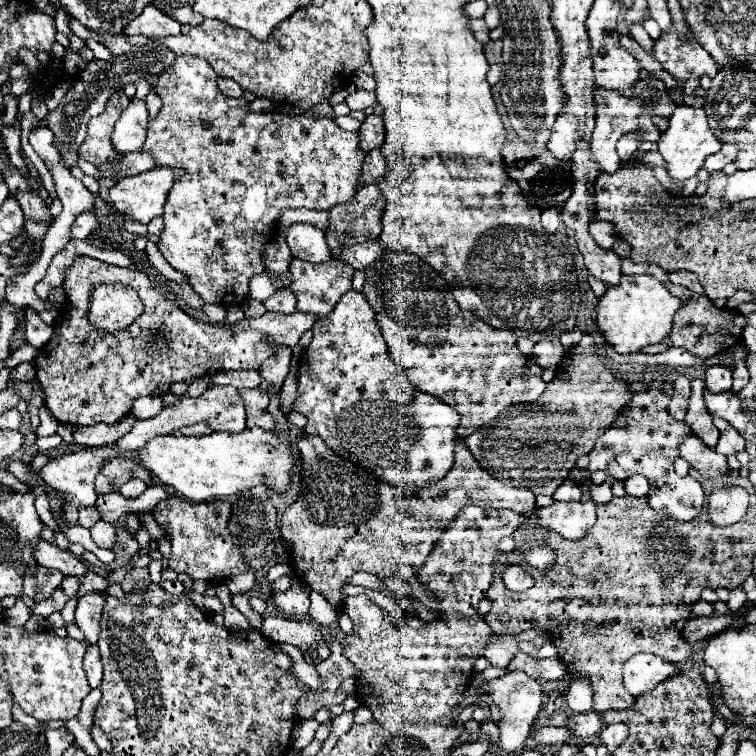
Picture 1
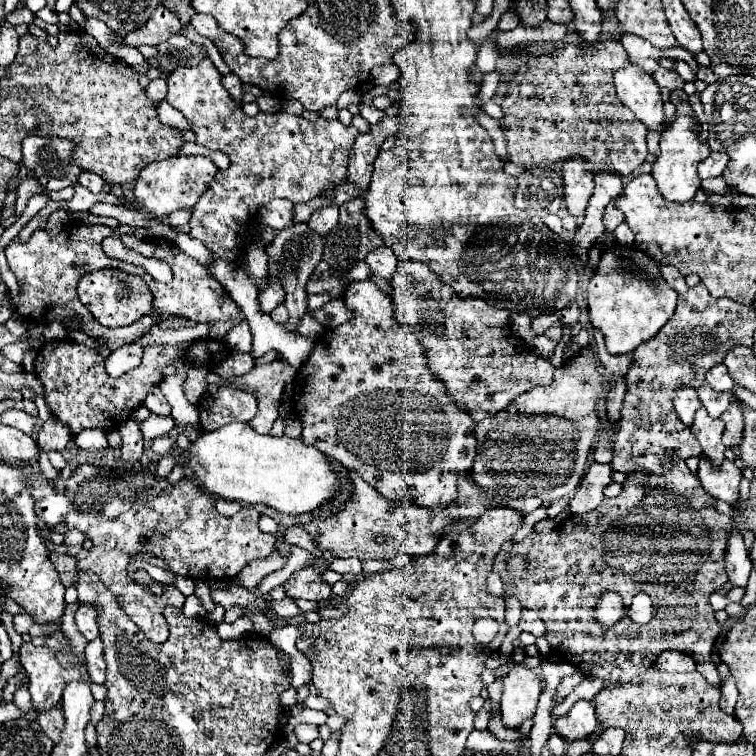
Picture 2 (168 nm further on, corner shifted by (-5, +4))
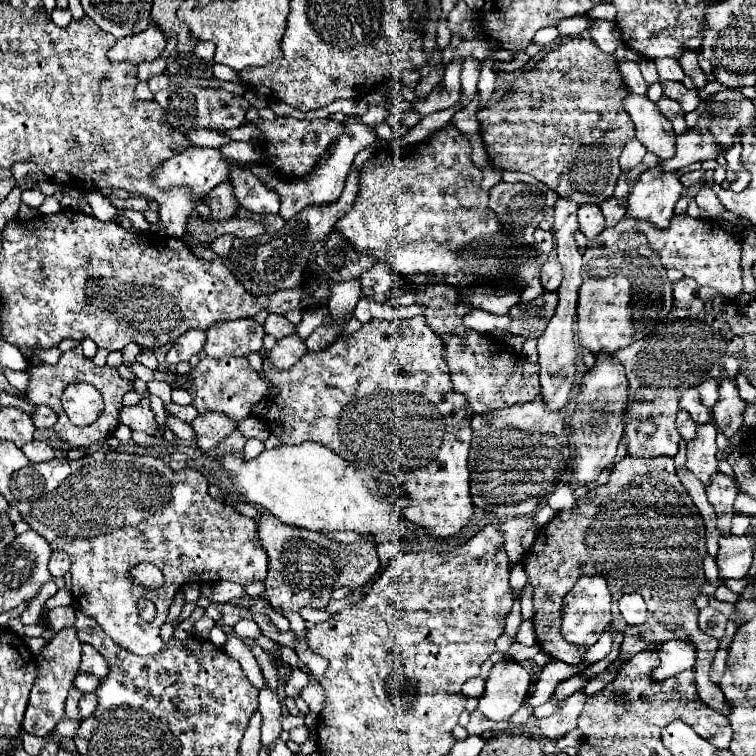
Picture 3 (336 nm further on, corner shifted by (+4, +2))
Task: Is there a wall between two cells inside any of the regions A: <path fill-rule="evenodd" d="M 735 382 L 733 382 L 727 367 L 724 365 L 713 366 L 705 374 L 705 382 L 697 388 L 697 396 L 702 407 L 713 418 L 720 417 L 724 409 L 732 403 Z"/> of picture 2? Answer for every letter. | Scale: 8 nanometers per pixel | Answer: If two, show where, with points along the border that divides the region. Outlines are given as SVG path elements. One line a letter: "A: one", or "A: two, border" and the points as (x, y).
A: two, border (704, 382), (716, 391), (726, 392), (730, 390), (732, 392)

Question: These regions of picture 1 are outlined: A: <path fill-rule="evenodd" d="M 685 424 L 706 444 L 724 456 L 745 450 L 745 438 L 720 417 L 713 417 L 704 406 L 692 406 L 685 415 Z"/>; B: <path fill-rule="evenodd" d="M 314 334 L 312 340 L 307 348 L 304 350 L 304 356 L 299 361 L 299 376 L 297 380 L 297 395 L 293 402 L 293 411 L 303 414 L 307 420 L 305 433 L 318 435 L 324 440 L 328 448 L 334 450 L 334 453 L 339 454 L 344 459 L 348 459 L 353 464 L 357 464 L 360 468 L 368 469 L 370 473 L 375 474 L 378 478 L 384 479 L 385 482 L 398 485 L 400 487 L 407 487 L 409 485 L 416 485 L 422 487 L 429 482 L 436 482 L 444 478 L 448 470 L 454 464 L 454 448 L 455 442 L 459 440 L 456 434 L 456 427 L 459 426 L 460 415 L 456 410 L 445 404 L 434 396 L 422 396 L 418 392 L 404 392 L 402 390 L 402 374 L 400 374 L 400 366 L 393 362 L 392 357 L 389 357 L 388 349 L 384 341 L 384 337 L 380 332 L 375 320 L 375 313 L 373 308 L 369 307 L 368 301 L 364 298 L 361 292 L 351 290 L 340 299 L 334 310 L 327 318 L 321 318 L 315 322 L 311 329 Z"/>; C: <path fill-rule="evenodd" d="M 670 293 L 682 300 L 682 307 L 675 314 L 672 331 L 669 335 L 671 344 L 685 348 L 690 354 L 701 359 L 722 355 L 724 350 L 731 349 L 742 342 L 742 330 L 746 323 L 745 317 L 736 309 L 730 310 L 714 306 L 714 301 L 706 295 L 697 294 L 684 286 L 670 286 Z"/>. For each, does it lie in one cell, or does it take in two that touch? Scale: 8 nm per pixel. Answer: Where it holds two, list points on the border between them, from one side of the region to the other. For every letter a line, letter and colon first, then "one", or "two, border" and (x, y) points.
A: two, border (713, 417), (712, 422), (718, 430), (718, 438), (714, 448)
B: one
C: one

